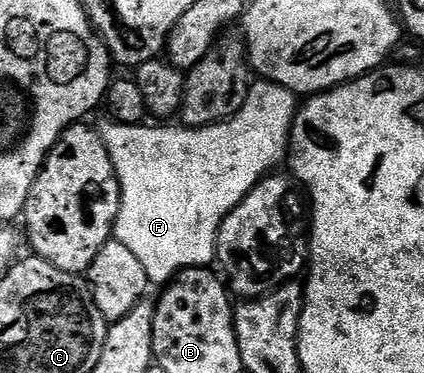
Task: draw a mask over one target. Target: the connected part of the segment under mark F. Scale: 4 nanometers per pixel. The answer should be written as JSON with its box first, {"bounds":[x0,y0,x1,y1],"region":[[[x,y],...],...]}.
{"bounds":[100,80,298,287],"region":[[[257,80],[250,85],[241,111],[228,122],[186,128],[181,124],[128,126],[109,120],[105,127],[100,127],[100,136],[109,150],[121,185],[116,241],[127,244],[139,264],[143,264],[154,287],[164,287],[186,268],[205,268],[210,265],[209,261],[212,263],[216,259],[217,233],[223,220],[247,197],[253,185],[266,177],[281,157],[286,157],[298,109],[298,99],[278,82]]]}

